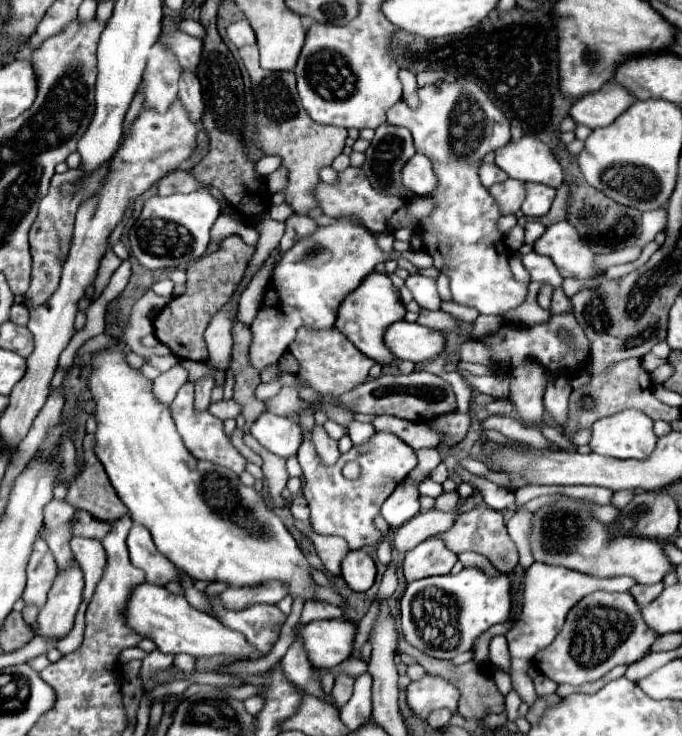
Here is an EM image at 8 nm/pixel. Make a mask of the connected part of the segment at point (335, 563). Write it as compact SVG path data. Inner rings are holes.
M296 522L296 526L302 532L306 532L306 536L314 542L314 546L318 550L318 556L320 556L320 560L324 564L324 568L334 578L338 578L340 576L340 564L342 564L346 552L350 550L346 546L346 542L342 538L338 538L338 536L320 536L320 534L314 534L312 532L312 526L310 524L304 524L304 522Z

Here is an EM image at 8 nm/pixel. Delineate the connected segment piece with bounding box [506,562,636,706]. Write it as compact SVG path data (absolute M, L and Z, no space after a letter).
M534 562L528 568L526 580L524 580L524 606L522 606L522 614L516 620L516 626L506 634L508 646L510 646L510 672L508 674L512 678L514 690L520 694L520 698L528 706L534 704L536 692L534 692L534 684L528 678L526 672L532 666L532 660L534 660L536 652L546 648L556 638L556 634L562 630L566 614L570 612L574 602L578 602L578 598L584 598L586 594L590 594L594 590L628 592L634 584L636 582L632 578L626 578L626 576L598 578L598 576L582 574L582 572L564 568L564 566L550 566L550 564L542 564L542 562Z

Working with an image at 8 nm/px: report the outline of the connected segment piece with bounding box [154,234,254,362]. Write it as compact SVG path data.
M228 236L220 242L218 252L212 252L208 256L202 256L196 260L196 264L190 264L186 268L188 276L188 290L184 296L174 298L166 308L160 310L160 314L154 320L156 338L170 346L174 354L188 354L188 360L204 362L206 360L206 344L204 344L204 330L210 322L210 318L226 304L230 302L234 290L238 288L244 270L248 266L248 260L254 254L254 246L248 246L240 236Z

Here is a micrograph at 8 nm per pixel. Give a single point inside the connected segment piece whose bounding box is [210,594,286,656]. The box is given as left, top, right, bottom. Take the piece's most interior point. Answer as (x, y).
(261, 623)

